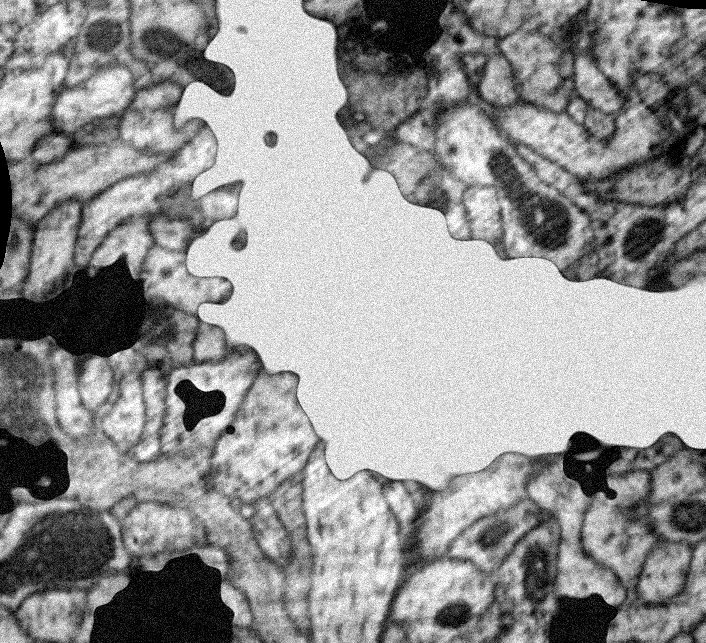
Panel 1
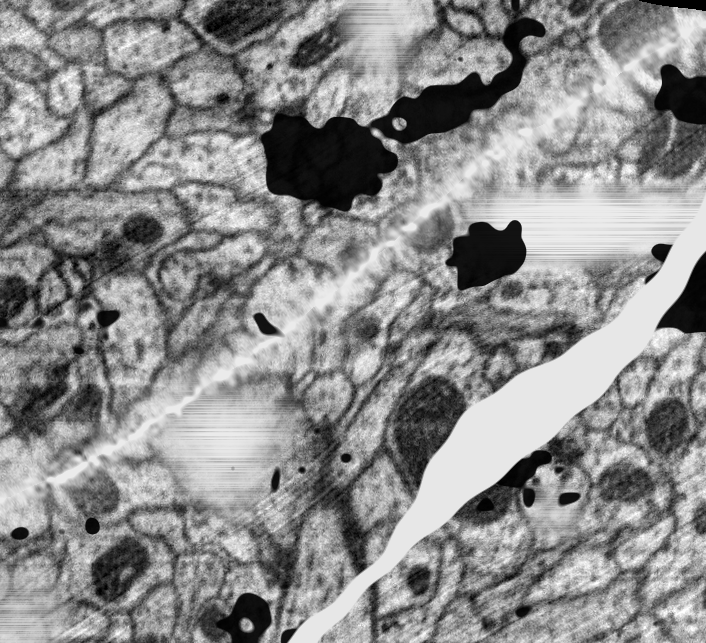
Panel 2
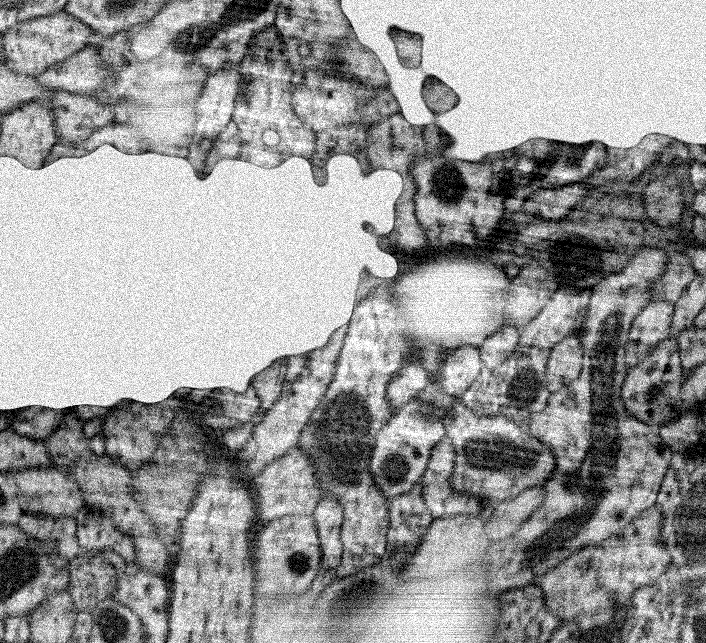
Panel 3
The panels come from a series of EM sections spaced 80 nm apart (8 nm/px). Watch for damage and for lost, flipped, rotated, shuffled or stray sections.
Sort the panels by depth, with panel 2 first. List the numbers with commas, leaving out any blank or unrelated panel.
2, 3, 1

